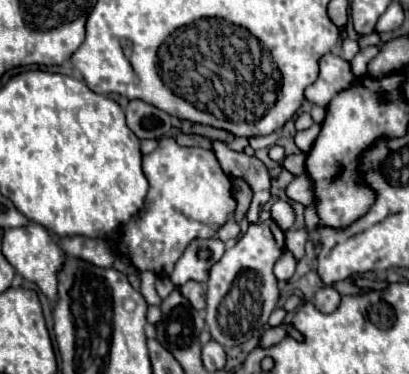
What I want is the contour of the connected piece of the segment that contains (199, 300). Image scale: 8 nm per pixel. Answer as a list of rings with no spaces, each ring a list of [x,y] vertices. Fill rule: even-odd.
[[[186,282],[184,286],[180,286],[180,292],[190,300],[190,304],[196,310],[204,310],[206,308],[206,290],[200,282]]]

